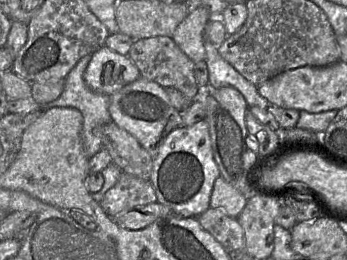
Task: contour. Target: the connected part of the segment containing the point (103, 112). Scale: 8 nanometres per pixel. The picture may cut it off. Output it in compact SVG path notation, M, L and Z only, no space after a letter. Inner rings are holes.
M91 55L79 60L64 78L62 94L44 107L71 107L79 110L83 117L82 140L86 156L90 159L103 147L100 127L112 121L109 113L110 95L91 90L83 75Z

